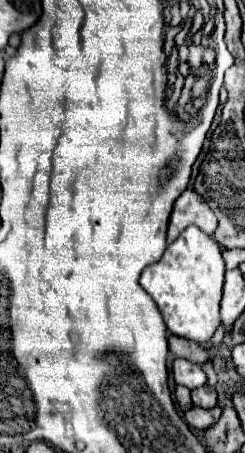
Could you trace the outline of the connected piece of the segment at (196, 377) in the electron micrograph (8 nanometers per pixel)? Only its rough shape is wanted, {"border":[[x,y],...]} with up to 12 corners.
{"border":[[177,358],[173,378],[189,390],[207,382],[201,366]]}

